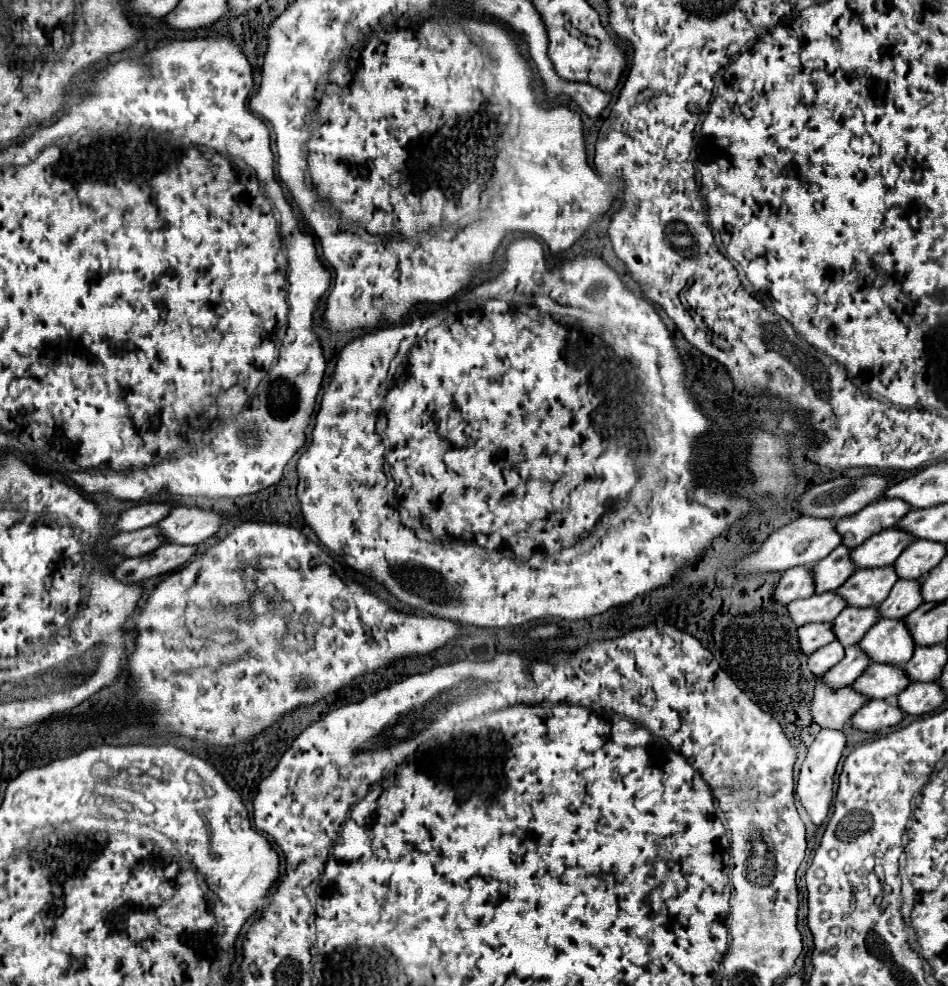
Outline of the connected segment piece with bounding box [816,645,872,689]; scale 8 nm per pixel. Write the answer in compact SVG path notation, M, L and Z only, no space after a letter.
M852 645L852 647L846 647L846 657L838 665L834 665L826 675L816 677L816 679L818 679L818 683L820 681L828 683L832 689L846 687L852 681L856 681L870 663L872 661L868 659L868 655L864 655L864 651L860 651L858 645Z

